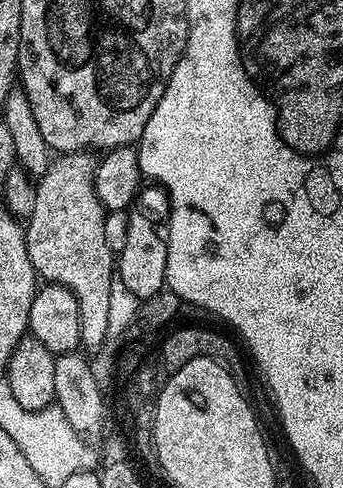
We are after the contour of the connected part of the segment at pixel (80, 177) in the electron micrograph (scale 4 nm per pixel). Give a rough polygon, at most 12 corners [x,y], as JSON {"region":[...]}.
{"region":[[90,152],[56,156],[26,218],[44,282],[77,295],[81,342],[109,337],[117,257]]}

